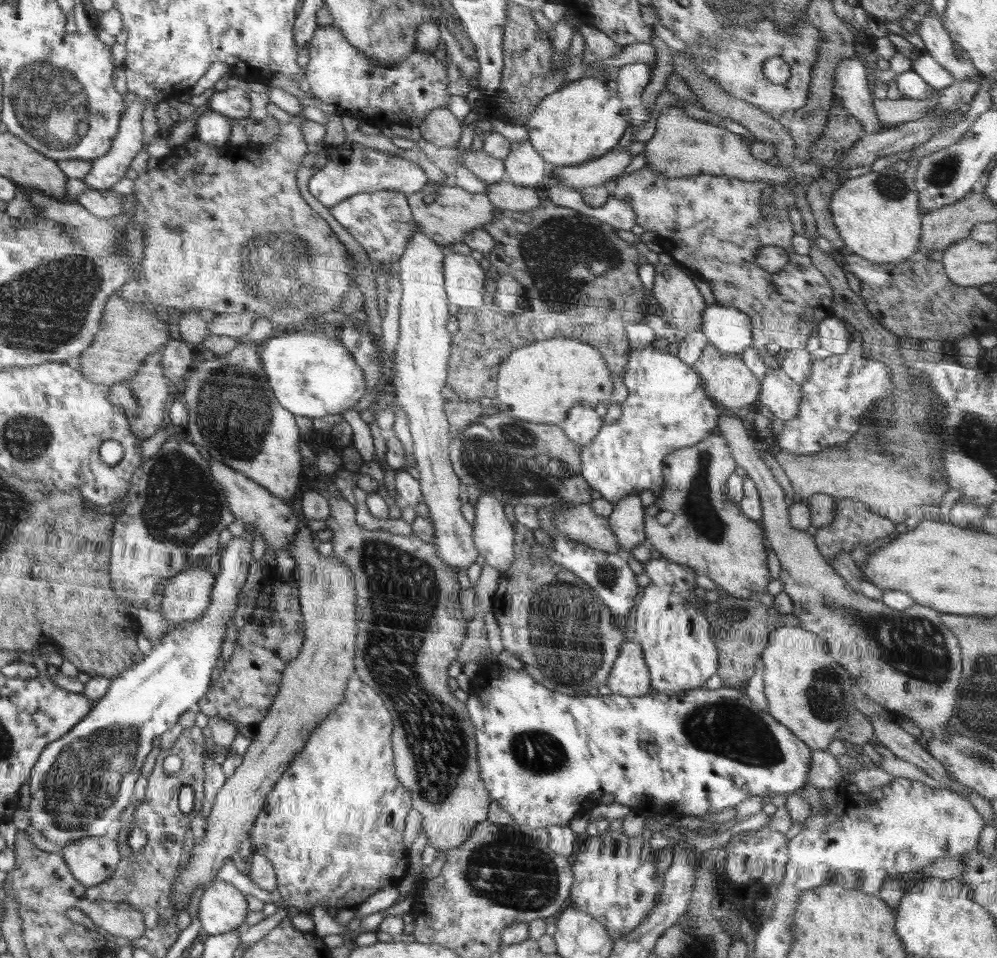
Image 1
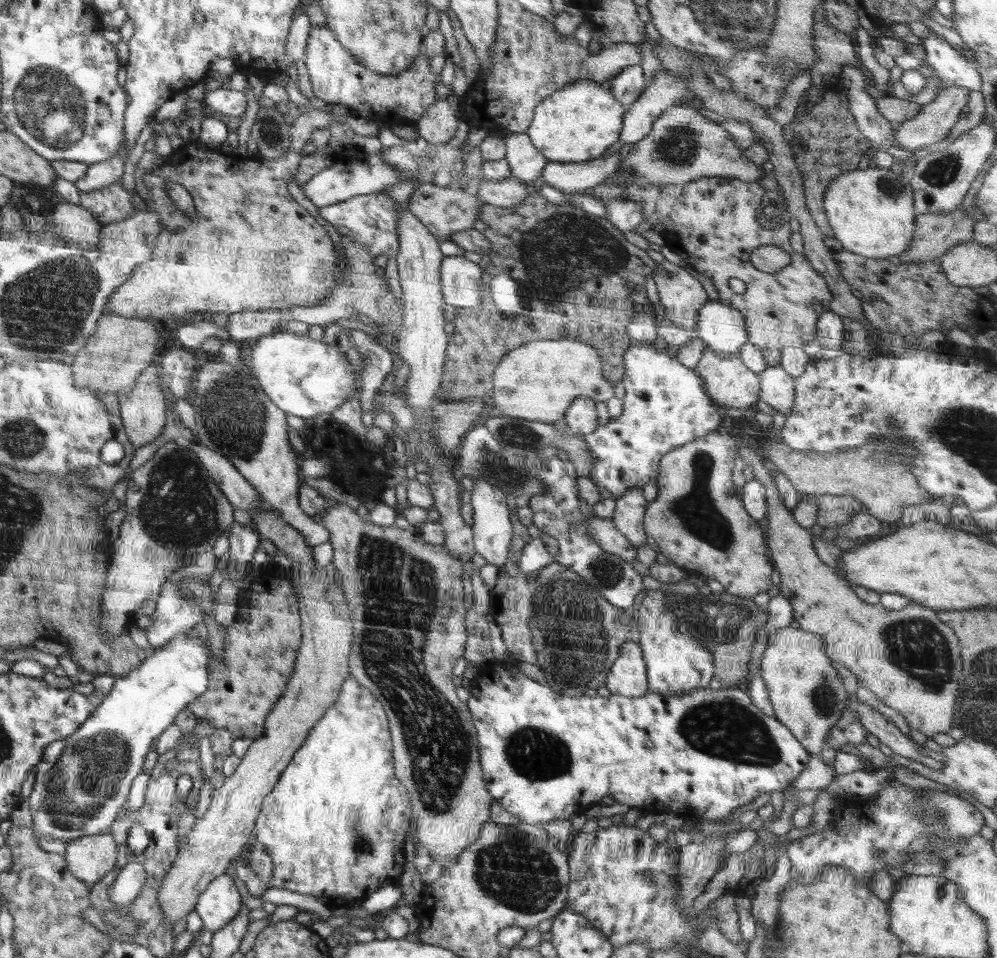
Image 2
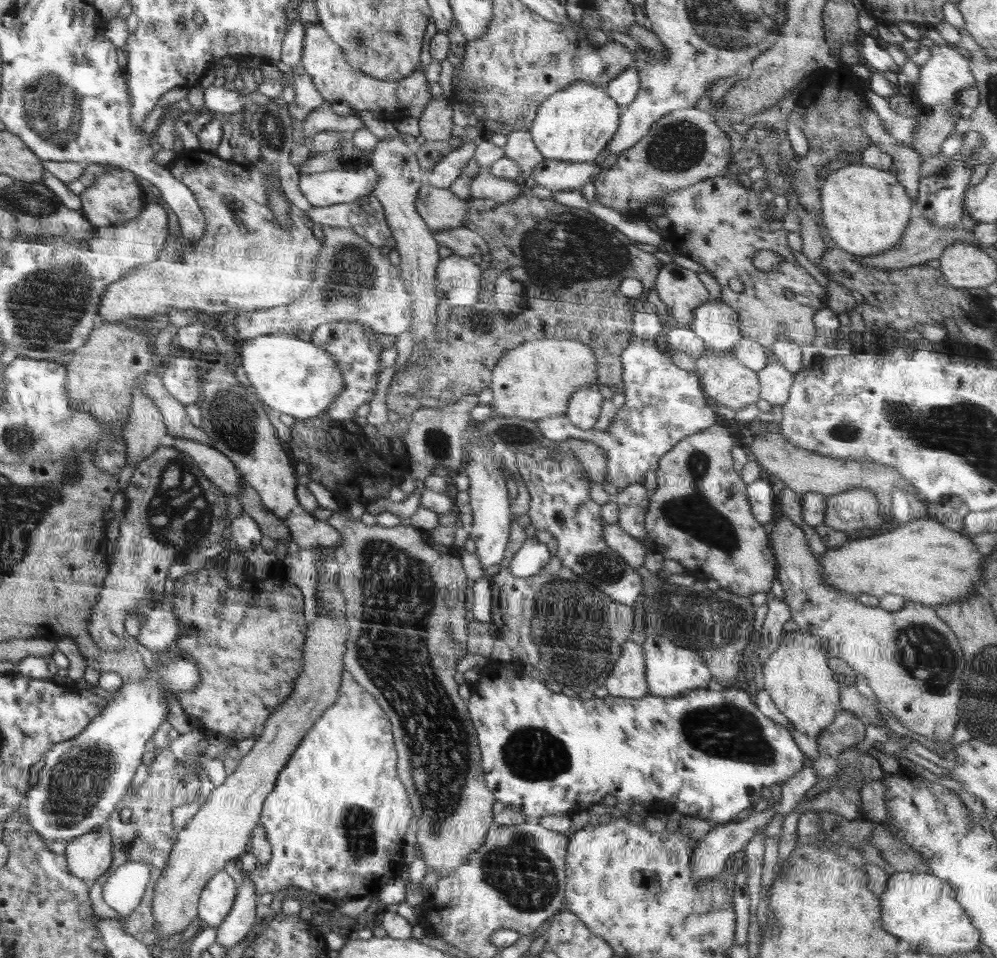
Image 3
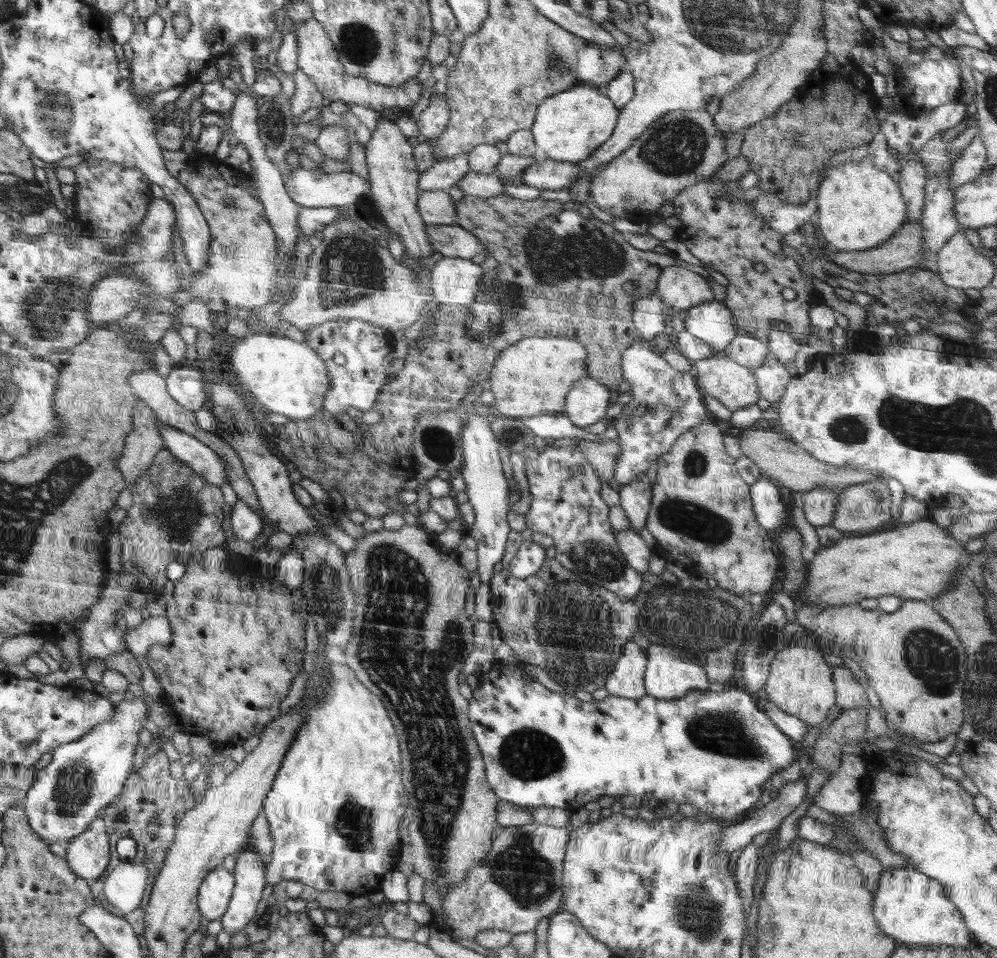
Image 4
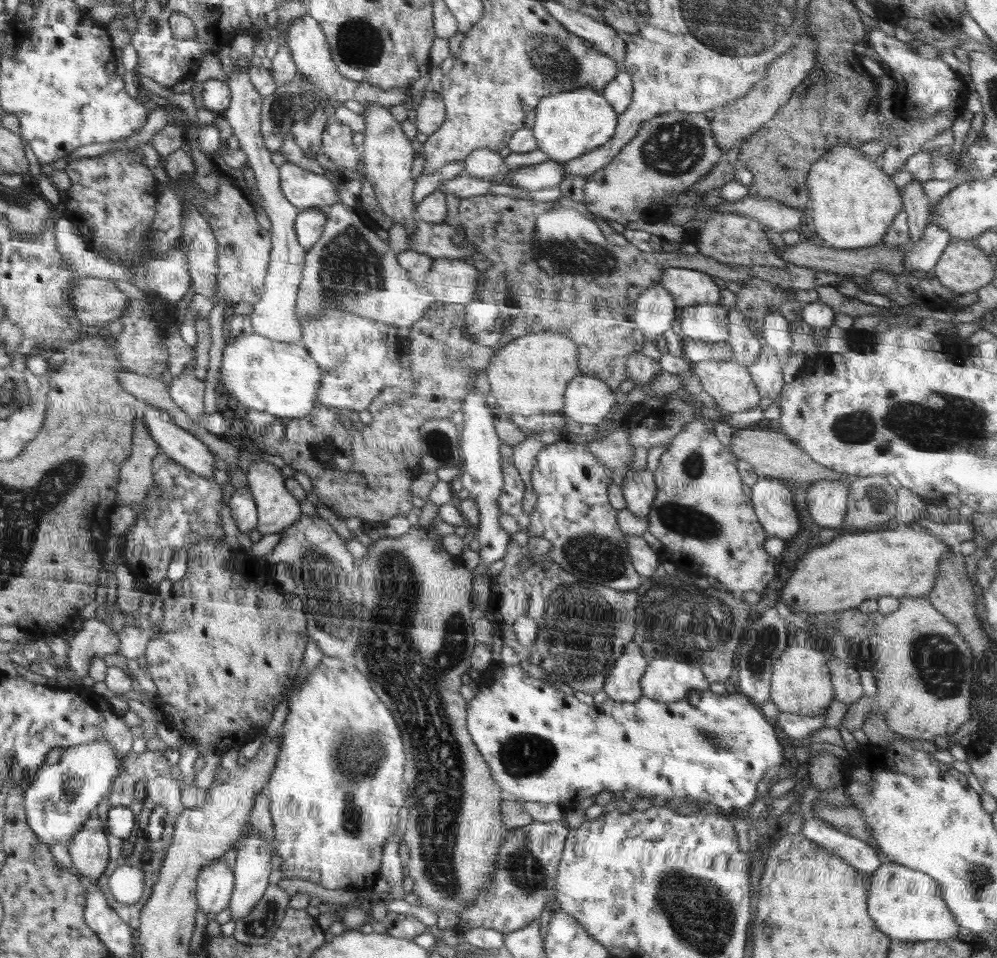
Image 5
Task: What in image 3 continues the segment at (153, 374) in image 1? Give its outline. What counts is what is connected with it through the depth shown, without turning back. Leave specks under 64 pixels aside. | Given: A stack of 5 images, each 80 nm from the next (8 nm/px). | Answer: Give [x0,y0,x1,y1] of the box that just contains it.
[123,388,166,465]

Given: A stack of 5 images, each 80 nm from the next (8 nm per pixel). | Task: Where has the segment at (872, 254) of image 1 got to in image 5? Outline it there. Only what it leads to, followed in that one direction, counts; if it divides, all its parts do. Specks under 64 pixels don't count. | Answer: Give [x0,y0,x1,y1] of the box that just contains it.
[806,144,903,249]

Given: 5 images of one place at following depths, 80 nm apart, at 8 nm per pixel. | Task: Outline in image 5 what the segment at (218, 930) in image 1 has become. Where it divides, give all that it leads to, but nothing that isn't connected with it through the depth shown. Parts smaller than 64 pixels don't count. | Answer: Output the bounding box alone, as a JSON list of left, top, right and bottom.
[196,859,235,917]

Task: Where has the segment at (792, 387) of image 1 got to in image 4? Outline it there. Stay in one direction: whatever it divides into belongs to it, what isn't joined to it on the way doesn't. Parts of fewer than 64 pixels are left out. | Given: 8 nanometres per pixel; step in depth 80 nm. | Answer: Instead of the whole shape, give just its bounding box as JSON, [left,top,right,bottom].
[753,352,792,402]

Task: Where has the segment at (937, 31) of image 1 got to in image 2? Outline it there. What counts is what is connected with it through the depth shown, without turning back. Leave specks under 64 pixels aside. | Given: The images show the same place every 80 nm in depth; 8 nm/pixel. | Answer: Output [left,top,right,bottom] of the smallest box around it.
[924,31,981,93]

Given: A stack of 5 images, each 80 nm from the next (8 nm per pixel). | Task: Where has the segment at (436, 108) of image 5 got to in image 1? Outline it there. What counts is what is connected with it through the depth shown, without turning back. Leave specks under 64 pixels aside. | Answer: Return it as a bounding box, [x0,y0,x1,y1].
[419,107,463,147]

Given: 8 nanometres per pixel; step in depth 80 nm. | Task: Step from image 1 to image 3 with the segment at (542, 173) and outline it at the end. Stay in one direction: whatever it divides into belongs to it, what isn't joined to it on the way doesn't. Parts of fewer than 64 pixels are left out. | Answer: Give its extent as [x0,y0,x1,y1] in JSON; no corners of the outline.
[504,130,544,181]

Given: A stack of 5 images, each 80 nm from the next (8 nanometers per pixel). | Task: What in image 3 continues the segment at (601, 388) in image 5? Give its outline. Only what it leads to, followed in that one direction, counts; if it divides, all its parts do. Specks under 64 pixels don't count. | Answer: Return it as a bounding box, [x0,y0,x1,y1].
[565,386,603,430]

